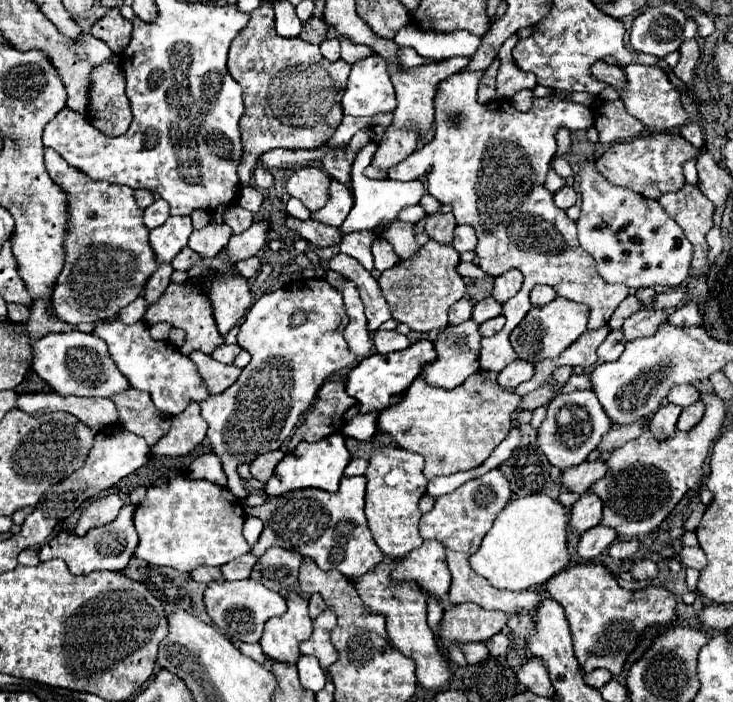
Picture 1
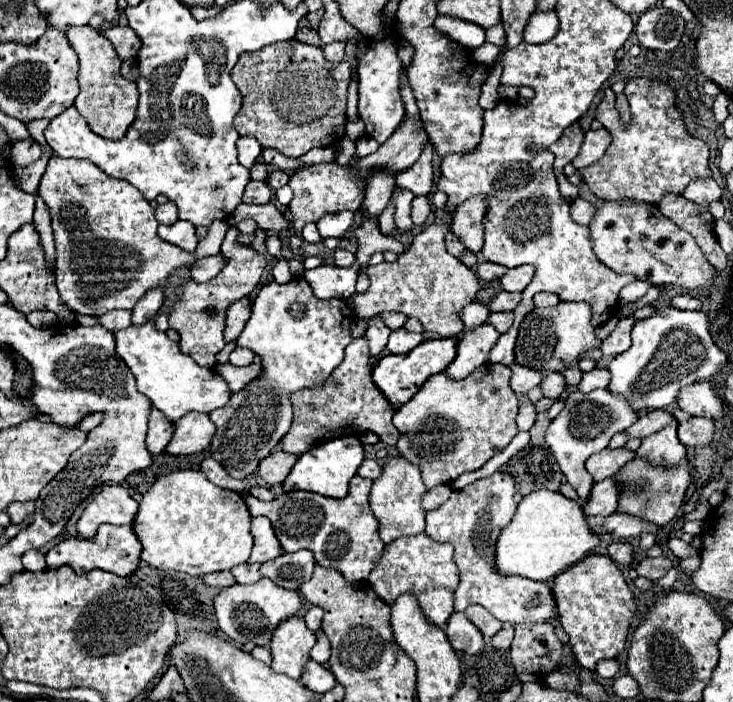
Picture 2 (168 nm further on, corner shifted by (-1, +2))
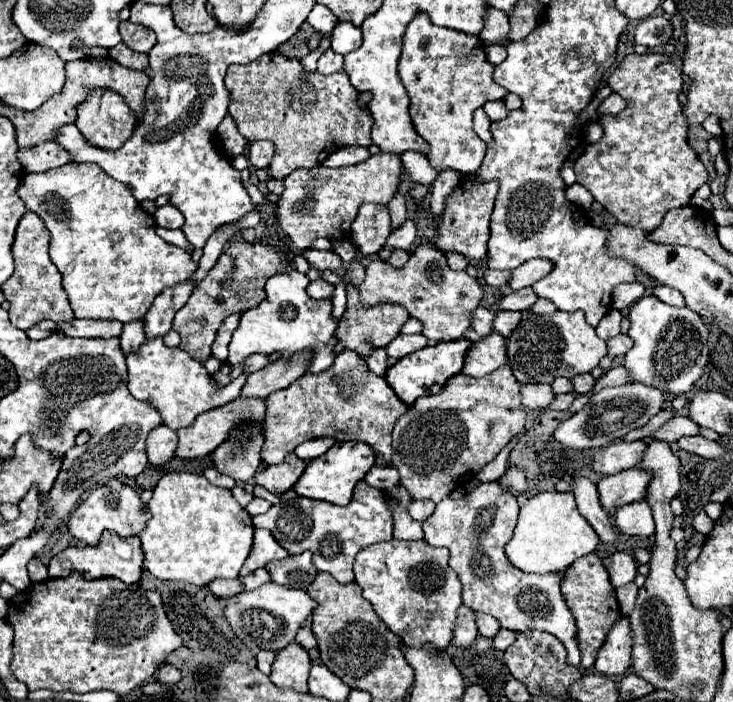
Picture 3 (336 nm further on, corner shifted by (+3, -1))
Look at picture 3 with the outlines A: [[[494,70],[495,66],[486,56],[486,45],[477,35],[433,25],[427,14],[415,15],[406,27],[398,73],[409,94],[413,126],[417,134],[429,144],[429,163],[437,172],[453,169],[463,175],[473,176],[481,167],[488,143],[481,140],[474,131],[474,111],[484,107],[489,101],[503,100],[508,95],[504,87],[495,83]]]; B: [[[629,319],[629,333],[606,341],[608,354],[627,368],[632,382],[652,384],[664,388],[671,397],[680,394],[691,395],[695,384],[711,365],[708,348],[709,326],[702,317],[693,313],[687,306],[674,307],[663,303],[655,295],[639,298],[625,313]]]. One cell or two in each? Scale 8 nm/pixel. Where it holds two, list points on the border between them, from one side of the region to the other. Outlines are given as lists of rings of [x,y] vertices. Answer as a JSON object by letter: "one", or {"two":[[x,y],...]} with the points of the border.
{"A":"one","B":{"two":[[628,333],[633,343],[623,355],[622,360]]}}

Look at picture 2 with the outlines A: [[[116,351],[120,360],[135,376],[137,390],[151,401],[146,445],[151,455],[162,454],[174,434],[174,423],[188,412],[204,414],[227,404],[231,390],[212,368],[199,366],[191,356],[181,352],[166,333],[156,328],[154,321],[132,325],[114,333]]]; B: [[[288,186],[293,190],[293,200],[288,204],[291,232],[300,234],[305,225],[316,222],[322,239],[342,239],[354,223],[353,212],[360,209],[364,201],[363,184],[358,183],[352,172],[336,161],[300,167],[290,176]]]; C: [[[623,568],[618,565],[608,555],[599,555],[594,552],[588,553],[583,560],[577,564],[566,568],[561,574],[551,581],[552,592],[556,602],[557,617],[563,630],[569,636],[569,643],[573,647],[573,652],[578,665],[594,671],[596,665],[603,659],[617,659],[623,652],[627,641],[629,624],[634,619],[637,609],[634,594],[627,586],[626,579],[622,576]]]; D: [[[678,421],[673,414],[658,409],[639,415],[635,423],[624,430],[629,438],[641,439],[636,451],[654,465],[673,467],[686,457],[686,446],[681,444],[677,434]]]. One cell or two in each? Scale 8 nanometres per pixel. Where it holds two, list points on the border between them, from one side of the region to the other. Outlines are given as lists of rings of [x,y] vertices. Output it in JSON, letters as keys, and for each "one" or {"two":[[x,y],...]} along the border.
{"A":{"two":[[152,407],[162,411],[174,422]]},"B":{"two":[[353,211],[340,210],[325,213],[316,222]]},"C":"one","D":{"two":[[673,420],[657,430],[641,439]]}}

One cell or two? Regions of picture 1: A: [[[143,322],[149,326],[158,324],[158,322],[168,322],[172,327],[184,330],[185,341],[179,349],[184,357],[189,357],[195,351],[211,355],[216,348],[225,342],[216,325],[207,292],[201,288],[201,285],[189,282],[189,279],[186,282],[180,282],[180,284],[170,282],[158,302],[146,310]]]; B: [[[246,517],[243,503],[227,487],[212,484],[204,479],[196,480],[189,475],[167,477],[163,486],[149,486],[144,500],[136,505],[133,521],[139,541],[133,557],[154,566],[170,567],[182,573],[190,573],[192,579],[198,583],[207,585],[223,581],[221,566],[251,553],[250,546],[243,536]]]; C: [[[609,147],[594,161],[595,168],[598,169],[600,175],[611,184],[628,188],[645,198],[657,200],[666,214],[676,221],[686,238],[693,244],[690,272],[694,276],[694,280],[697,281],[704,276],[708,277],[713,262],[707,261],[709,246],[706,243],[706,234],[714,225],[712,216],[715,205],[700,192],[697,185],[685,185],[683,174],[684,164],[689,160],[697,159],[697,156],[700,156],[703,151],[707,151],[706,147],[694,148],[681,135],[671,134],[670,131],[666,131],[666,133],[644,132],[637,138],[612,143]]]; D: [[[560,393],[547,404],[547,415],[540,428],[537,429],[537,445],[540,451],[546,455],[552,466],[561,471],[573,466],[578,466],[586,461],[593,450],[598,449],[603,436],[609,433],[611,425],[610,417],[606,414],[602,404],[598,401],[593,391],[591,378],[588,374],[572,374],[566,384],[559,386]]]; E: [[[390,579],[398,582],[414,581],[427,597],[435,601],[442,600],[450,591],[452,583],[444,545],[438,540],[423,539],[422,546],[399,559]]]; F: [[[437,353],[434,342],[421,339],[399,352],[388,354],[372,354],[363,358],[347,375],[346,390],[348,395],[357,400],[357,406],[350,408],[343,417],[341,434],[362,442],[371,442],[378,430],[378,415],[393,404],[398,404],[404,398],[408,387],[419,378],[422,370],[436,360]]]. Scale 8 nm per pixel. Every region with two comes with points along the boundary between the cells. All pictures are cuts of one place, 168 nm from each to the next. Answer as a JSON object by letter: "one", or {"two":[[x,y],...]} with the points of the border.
{"A":"one","B":{"two":[[220,567],[205,564],[199,565],[190,573]]},"C":{"two":[[684,185],[675,191],[665,191],[656,199]]},"D":{"two":[[592,389],[576,390],[560,392]]},"E":"one","F":"one"}

